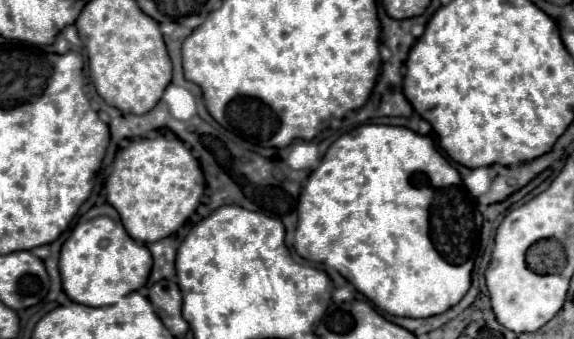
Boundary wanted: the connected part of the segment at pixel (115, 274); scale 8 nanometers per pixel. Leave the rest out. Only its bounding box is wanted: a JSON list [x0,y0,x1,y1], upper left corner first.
[59,204,153,306]

